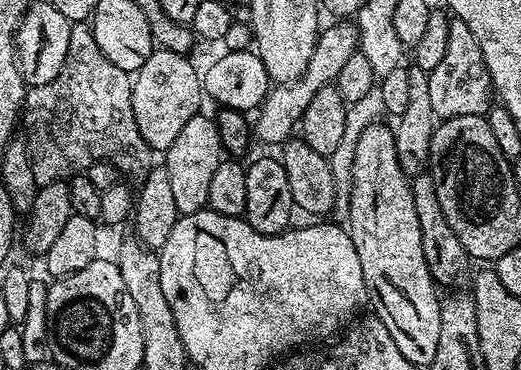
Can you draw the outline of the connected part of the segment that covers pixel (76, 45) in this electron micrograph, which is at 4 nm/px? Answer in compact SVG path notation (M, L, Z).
M71 24L70 34L68 35L68 59L64 59L64 67L60 67L60 75L56 75L56 79L52 79L52 83L48 83L47 85L35 85L27 88L26 103L24 106L24 125L25 121L26 133L24 133L24 140L30 149L32 173L35 176L35 183L38 187L47 185L48 183L56 183L57 181L66 181L71 177L77 177L85 169L92 167L92 163L96 163L97 161L110 161L117 167L119 174L126 175L126 173L131 173L135 179L141 178L152 164L150 145L144 143L144 139L140 135L140 127L136 127L136 115L132 115L131 74L120 71L120 67L116 67L116 63L111 63L104 56L104 51L100 51L100 47L96 43L96 35L90 29L89 24Z

